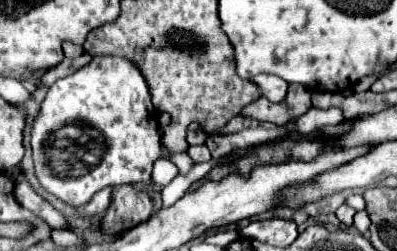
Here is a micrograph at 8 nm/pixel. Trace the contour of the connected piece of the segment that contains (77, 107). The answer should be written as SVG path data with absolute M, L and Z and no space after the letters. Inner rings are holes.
M111 55L91 59L91 63L87 63L83 69L63 79L57 79L49 87L41 109L31 125L31 151L35 177L41 183L41 187L73 207L89 203L91 197L103 187L115 187L121 183L141 183L151 179L151 167L155 159L172 161L183 175L195 165L187 153L168 153L163 150L159 143L159 113L155 107L151 113L151 95L141 71L131 61ZM71 125L73 131L77 129L77 137L67 135L71 139L71 145L61 149L61 139L65 137L65 131L71 131Z

